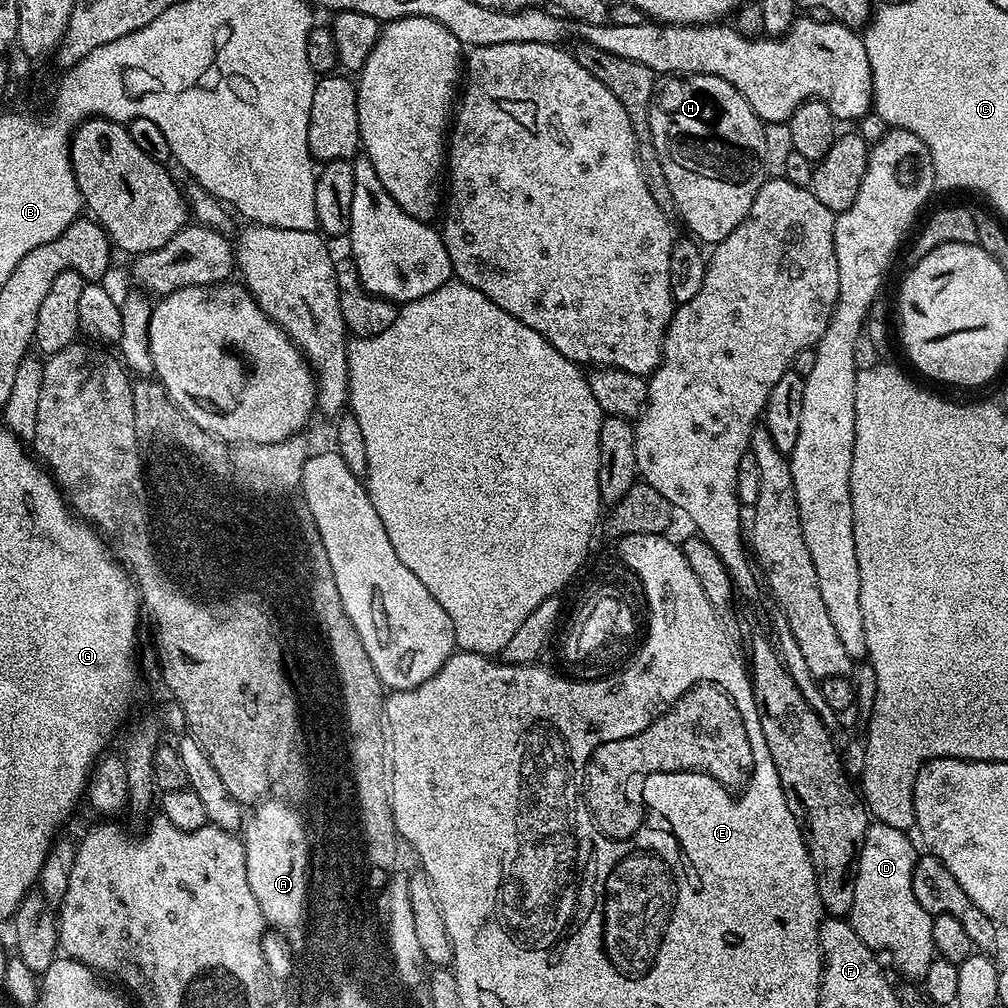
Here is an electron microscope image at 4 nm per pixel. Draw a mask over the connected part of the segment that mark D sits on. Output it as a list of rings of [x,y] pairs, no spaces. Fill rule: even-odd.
[[[880,821],[869,825],[866,838],[860,846],[859,858],[856,859],[854,905],[849,912],[848,921],[869,949],[881,953],[888,952],[895,966],[904,975],[918,980],[924,976],[936,955],[932,916],[918,905],[917,898],[914,897],[913,866],[916,865],[918,854],[914,852],[909,838],[907,833],[896,827],[886,826]]]

